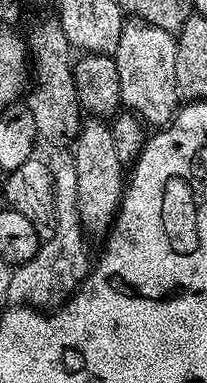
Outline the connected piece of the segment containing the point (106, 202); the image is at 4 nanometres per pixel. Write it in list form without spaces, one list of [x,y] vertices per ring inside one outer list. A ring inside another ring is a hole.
[[[95,116],[89,117],[77,132],[70,153],[78,172],[76,203],[85,235],[107,235],[116,221],[116,213],[120,211],[126,185],[126,168],[118,160],[111,125]]]

